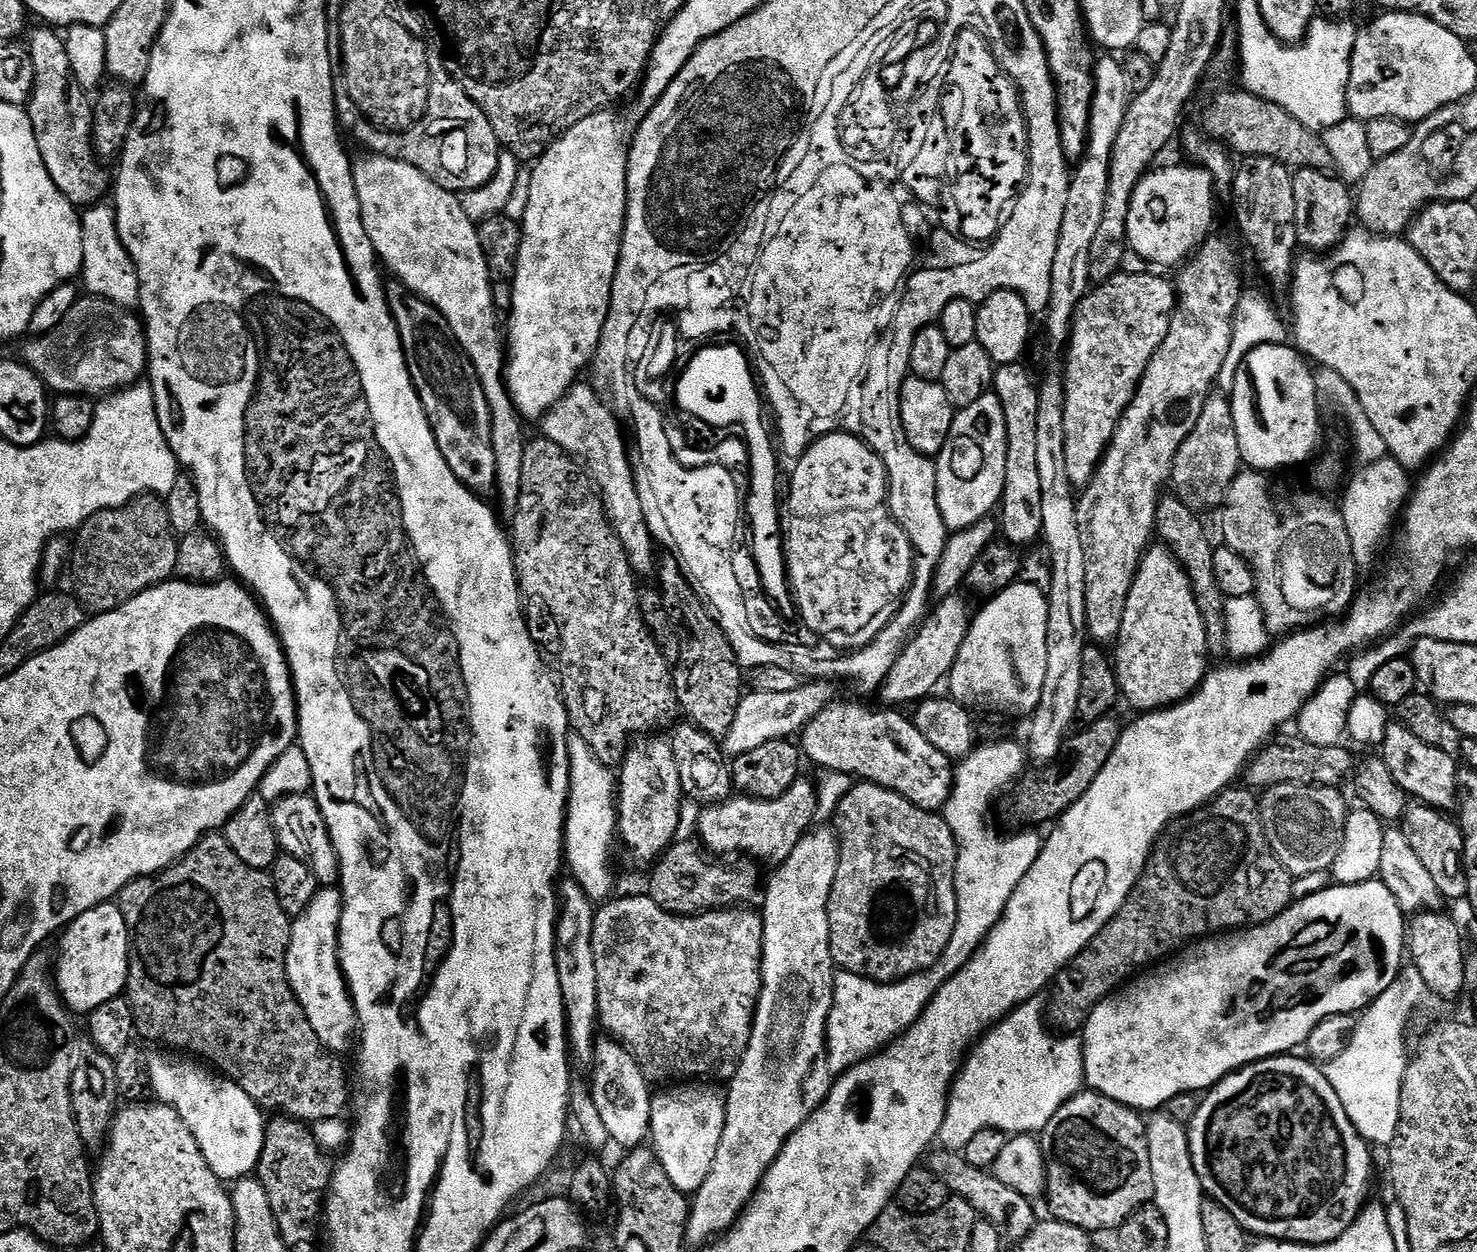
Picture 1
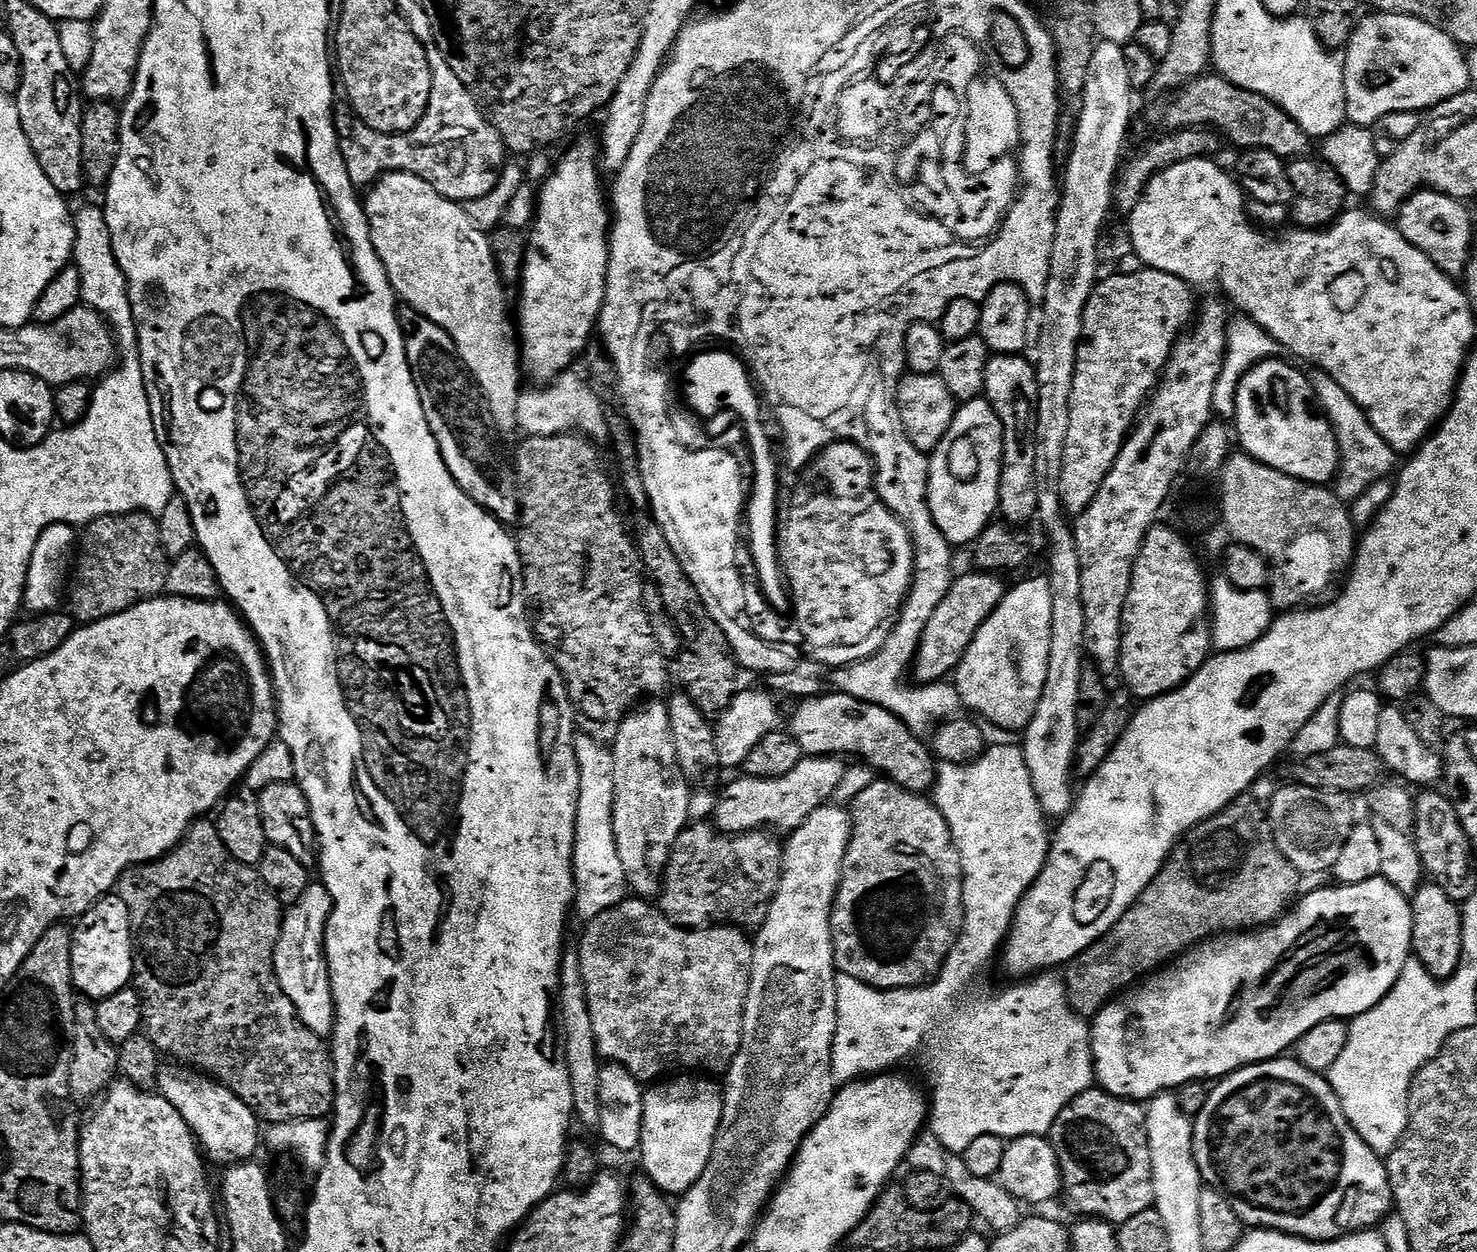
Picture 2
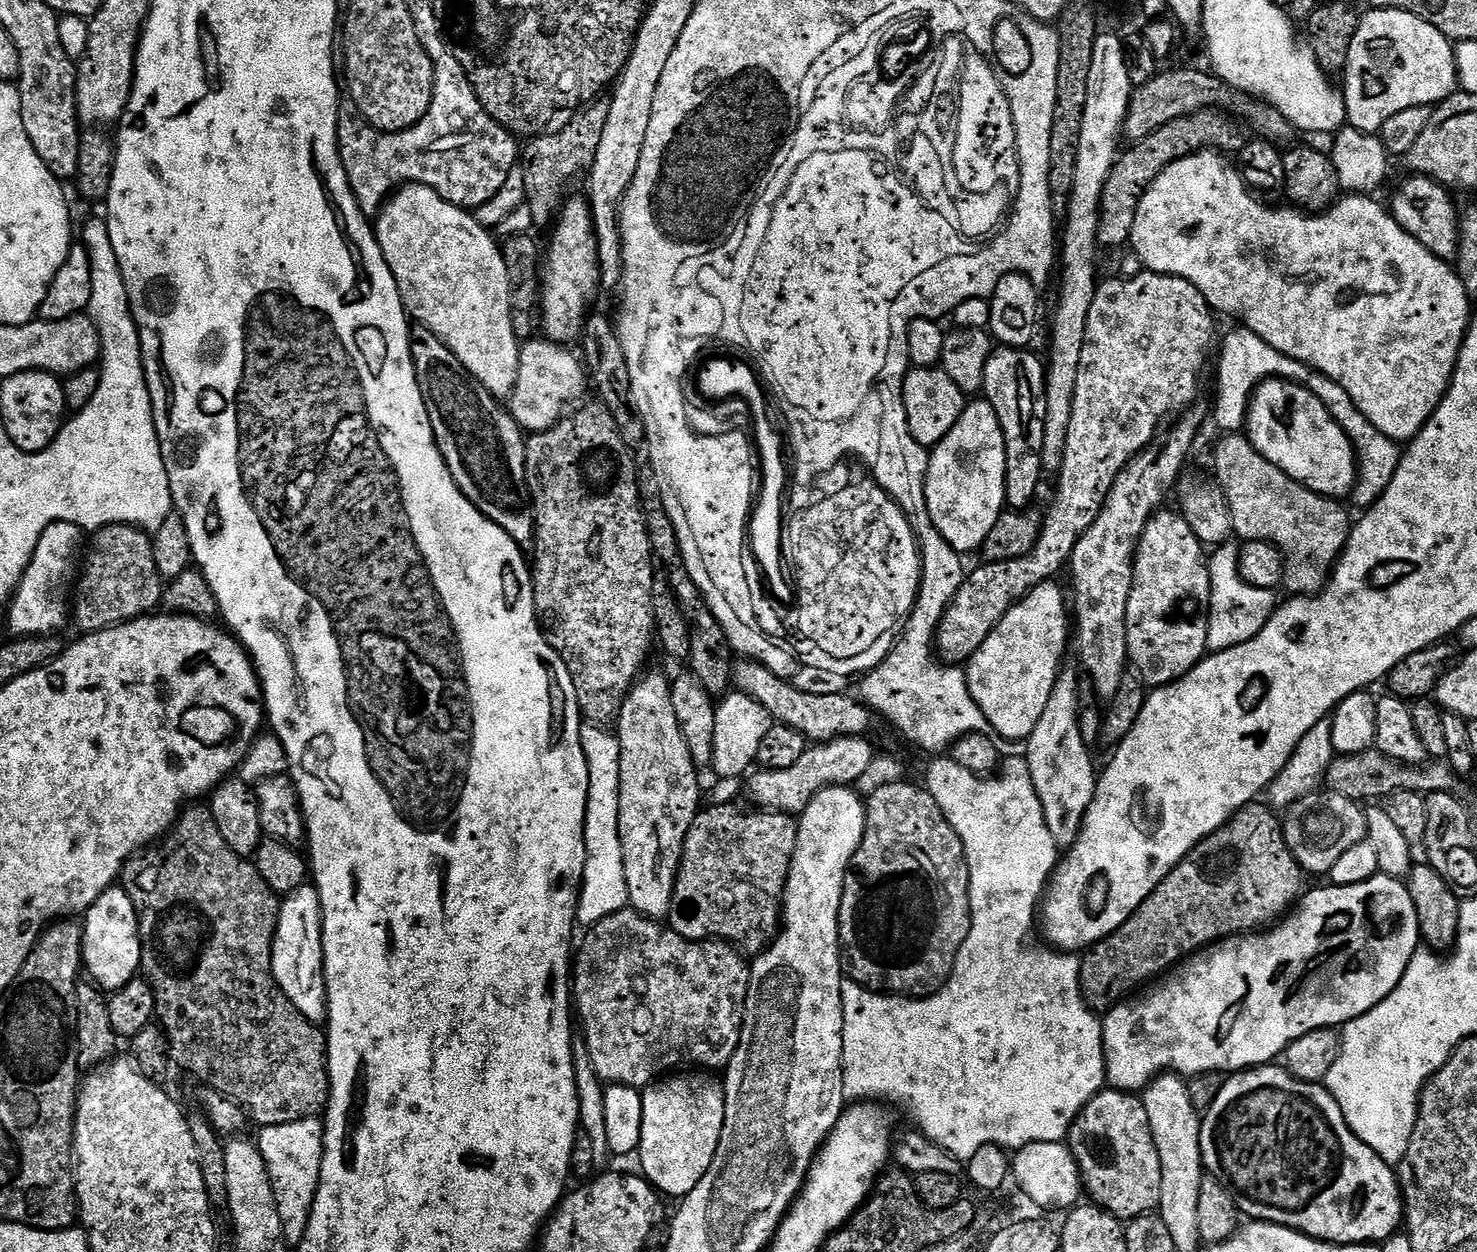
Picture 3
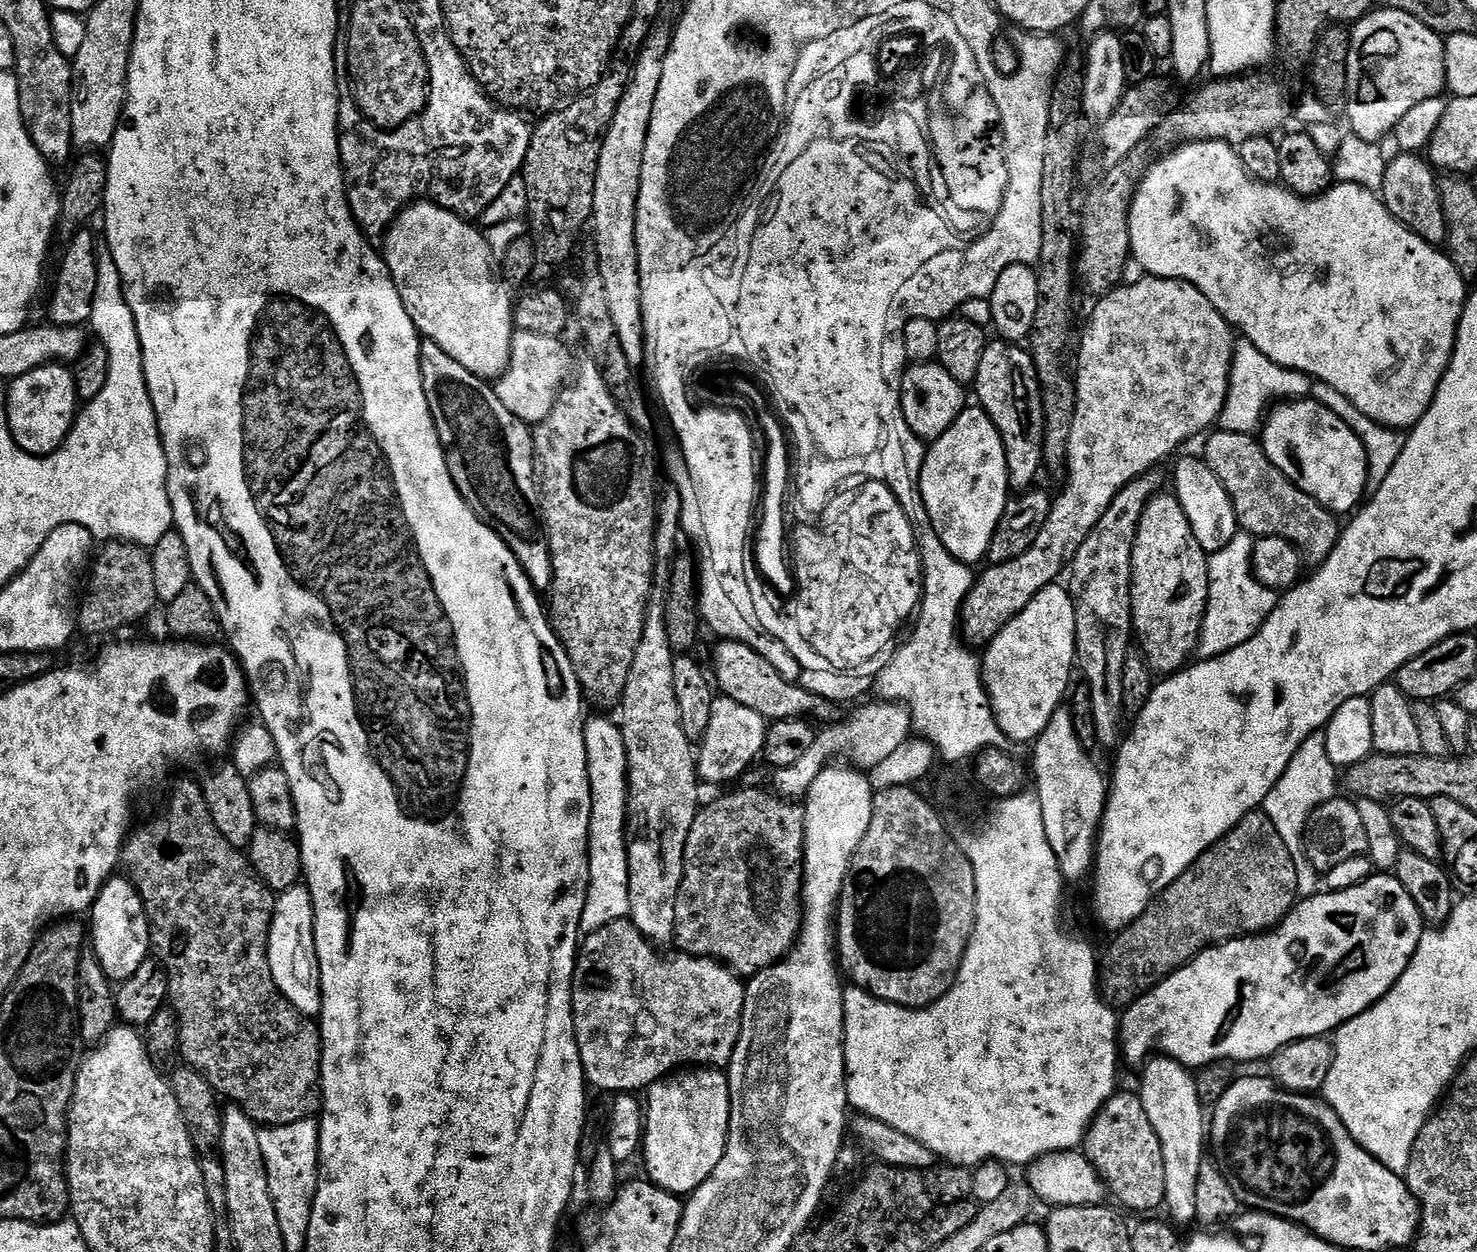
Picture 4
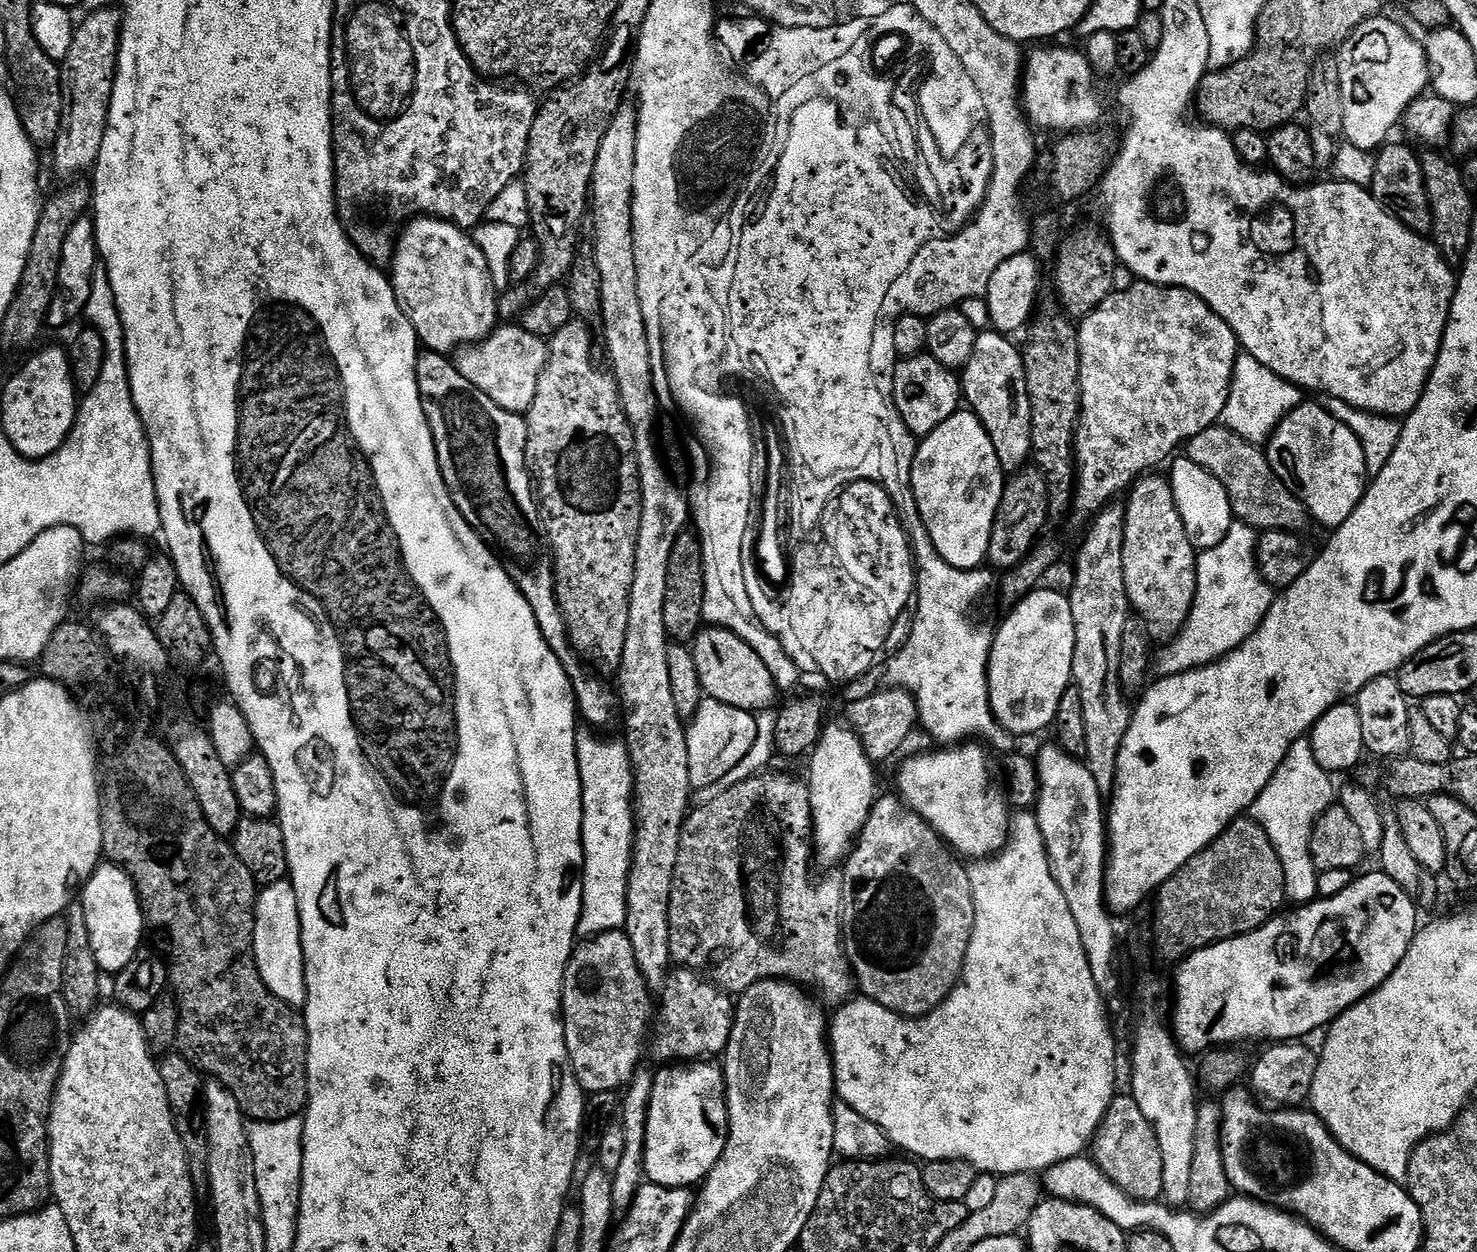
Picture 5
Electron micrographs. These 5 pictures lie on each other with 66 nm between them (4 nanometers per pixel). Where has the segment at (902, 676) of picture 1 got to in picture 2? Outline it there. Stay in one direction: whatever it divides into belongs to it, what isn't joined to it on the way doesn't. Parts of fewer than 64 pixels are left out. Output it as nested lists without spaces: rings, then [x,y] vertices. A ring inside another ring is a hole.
[[[971,571],[953,579],[946,598],[938,602],[938,610],[934,610],[930,622],[926,622],[926,630],[922,630],[914,661],[914,676],[921,684],[938,684],[955,673],[966,650],[970,650],[970,642],[974,642],[974,634],[982,630],[982,622],[986,622],[1002,602],[1006,591],[1006,584],[1000,581],[1003,579],[995,572]]]

